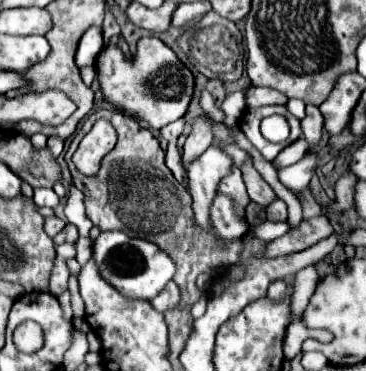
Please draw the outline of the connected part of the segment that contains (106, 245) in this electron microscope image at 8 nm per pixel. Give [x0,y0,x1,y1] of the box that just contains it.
[92,230,176,300]

